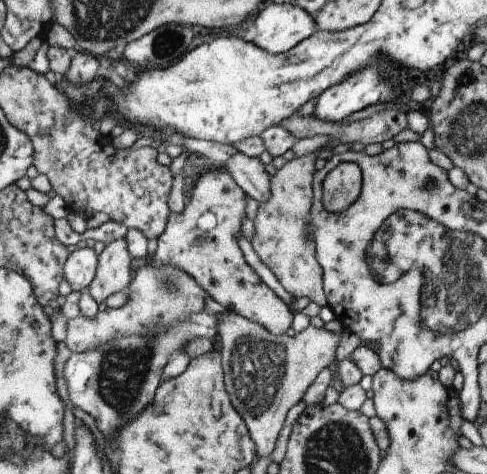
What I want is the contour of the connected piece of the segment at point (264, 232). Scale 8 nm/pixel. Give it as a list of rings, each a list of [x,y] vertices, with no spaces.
[[[304,155],[284,163],[274,177],[270,177],[272,197],[260,203],[254,219],[252,249],[260,261],[278,277],[282,287],[296,299],[310,299],[318,307],[324,307],[326,295],[322,287],[322,267],[314,257],[312,241],[306,233],[306,223],[312,207],[312,179],[314,179],[314,155]]]

